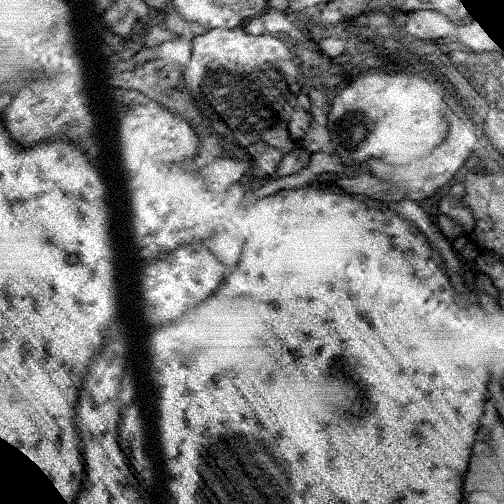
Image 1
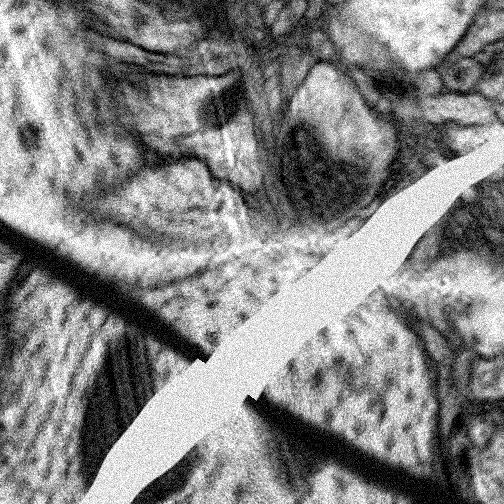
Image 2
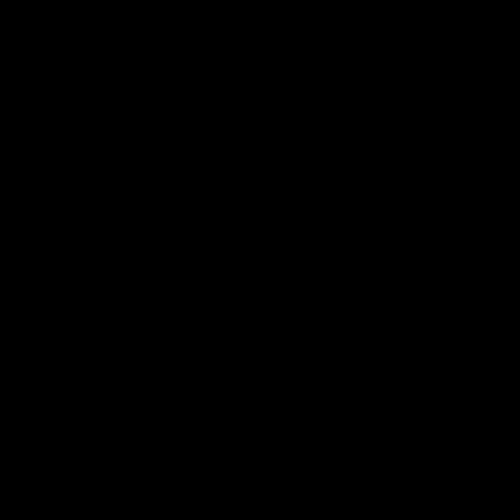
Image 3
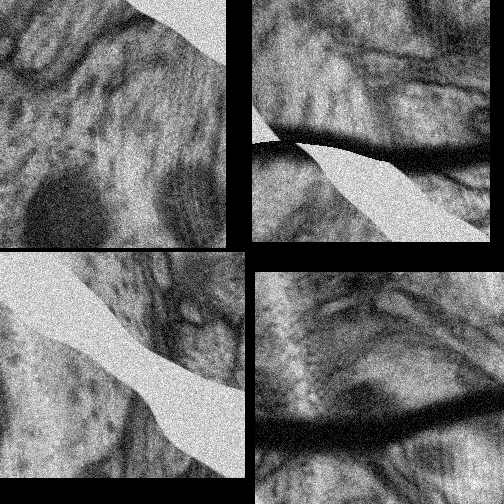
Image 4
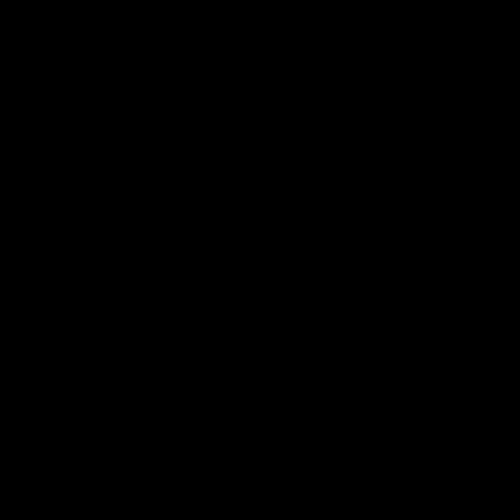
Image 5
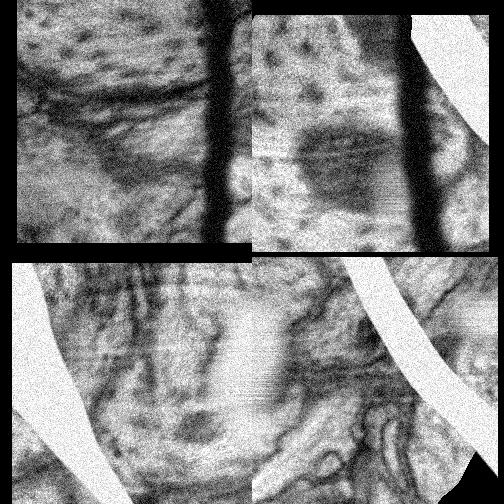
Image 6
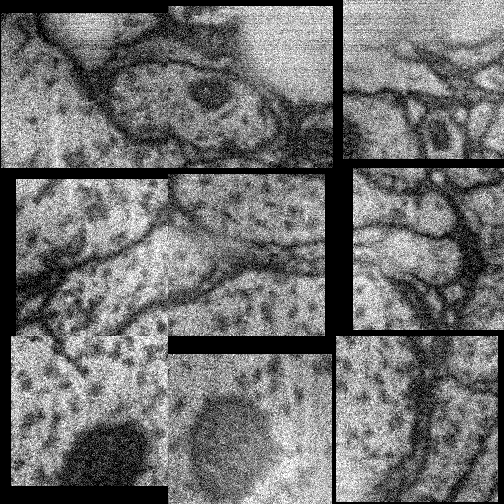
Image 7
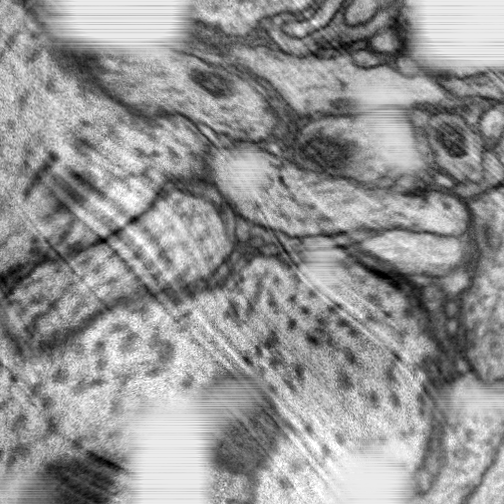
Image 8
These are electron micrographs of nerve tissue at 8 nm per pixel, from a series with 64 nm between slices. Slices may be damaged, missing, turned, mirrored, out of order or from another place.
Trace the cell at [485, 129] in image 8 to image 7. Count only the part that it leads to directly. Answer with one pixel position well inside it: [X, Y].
[480, 114]

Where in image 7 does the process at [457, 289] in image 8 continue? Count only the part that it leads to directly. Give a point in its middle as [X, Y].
[452, 294]

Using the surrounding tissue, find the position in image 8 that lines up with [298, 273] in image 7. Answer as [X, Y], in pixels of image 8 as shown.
[301, 260]

